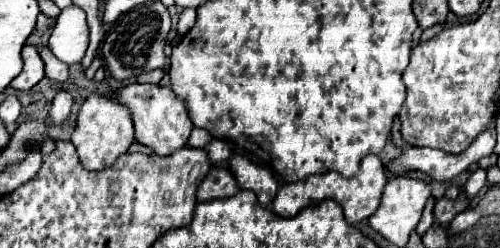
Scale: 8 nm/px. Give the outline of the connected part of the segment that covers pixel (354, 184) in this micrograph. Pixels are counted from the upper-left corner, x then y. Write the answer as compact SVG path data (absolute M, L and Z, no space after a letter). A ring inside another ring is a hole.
M368 156L368 158L362 158L362 164L360 164L360 170L354 178L342 178L340 174L334 174L334 172L326 172L326 174L316 174L316 176L310 176L310 178L304 178L302 182L292 182L292 184L284 184L278 194L276 194L276 200L274 200L274 212L284 216L284 218L292 218L296 216L302 208L314 204L314 202L320 202L320 200L336 200L342 208L344 208L344 216L346 216L346 222L348 224L356 224L360 220L366 220L370 218L378 206L380 206L380 198L382 198L382 190L386 186L386 166L382 164L382 160L378 156Z

